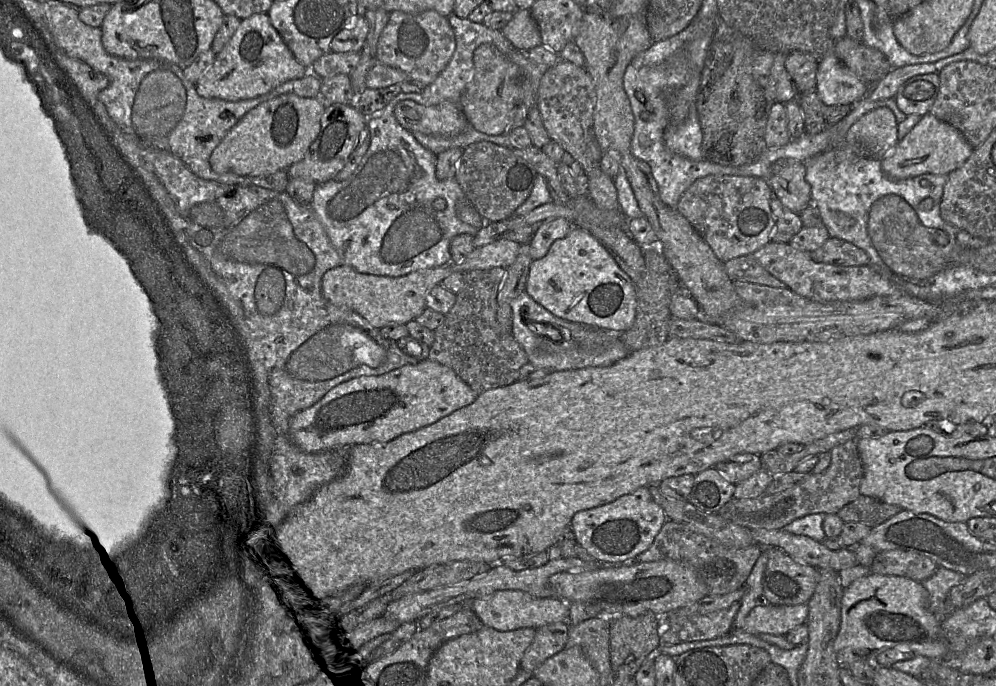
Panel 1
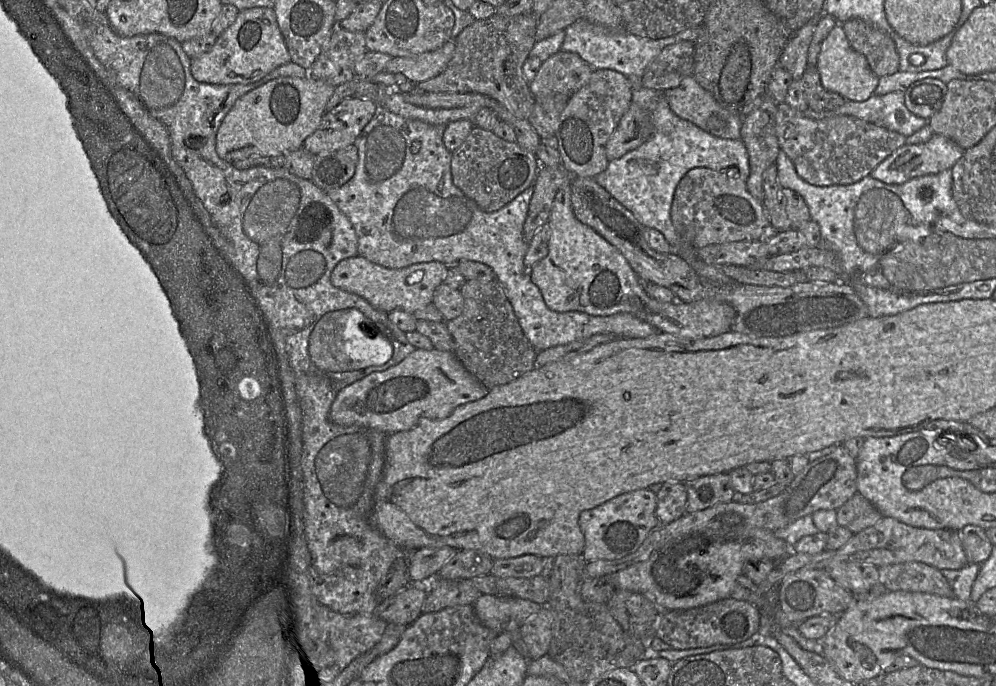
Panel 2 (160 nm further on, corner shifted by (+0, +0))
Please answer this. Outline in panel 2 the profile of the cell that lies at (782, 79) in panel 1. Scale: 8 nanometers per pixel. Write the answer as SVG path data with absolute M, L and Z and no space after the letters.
M815 21L794 32L781 53L779 66L786 69L793 79L801 79L808 66L808 49L814 29Z

